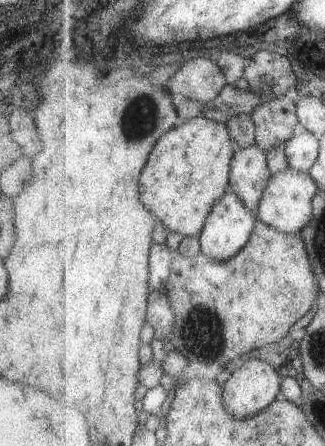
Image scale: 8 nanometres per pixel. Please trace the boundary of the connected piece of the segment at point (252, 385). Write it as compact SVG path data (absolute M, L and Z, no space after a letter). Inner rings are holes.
M263 357L247 361L224 384L225 407L242 419L264 411L281 392L282 381Z

